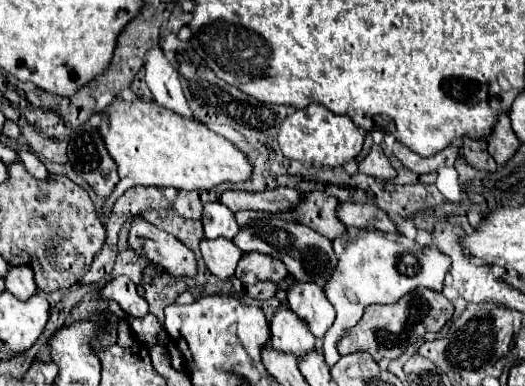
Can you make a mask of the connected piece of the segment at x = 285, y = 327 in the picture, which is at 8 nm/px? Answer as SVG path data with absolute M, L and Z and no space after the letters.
M287 308L275 312L271 320L271 348L275 352L293 354L299 360L315 350L315 336L303 328L303 322Z

